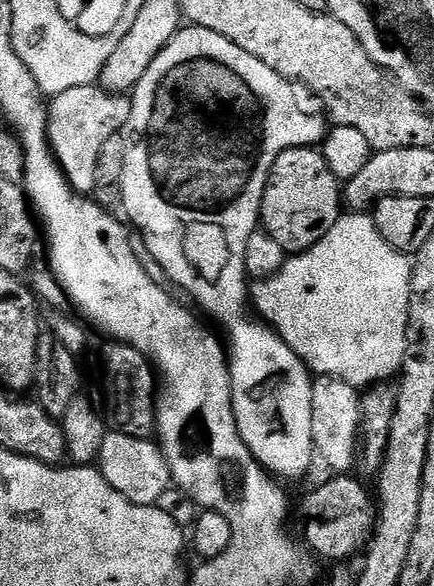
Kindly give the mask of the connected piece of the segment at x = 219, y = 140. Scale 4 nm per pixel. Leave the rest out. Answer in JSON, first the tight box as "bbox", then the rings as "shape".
{"bbox":[121,26,328,320],"shape":[[[193,26],[183,27],[160,50],[160,54],[148,66],[144,78],[134,88],[130,100],[130,122],[126,137],[126,157],[124,158],[124,178],[122,179],[121,207],[126,207],[125,219],[138,227],[150,256],[166,271],[166,276],[178,288],[183,288],[204,311],[218,320],[226,320],[229,316],[238,316],[242,307],[248,304],[248,277],[244,266],[244,250],[248,246],[248,238],[259,227],[262,214],[262,199],[266,183],[270,177],[272,166],[280,154],[289,148],[309,148],[321,145],[328,131],[328,117],[322,107],[321,100],[306,87],[293,80],[286,79],[272,66],[264,66],[258,56],[248,54],[248,50],[240,50],[228,38],[216,34],[212,30],[204,30]]]}

